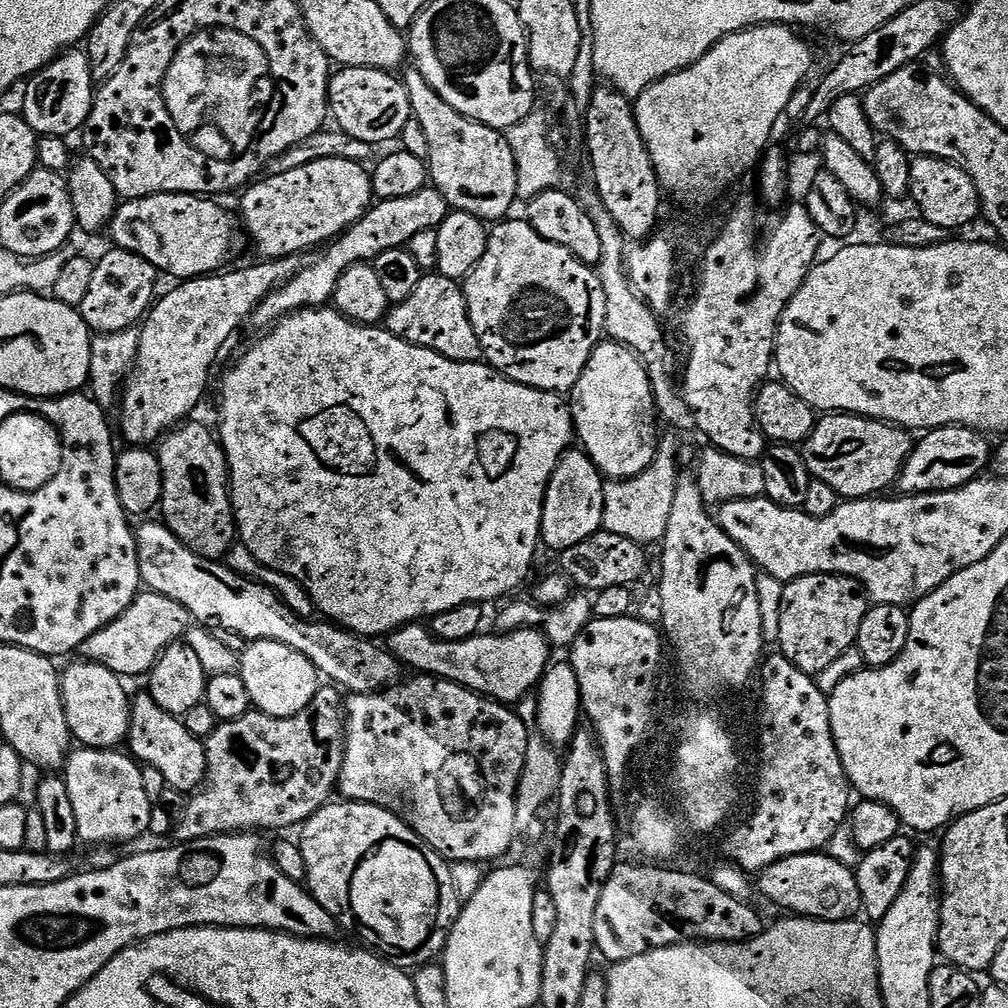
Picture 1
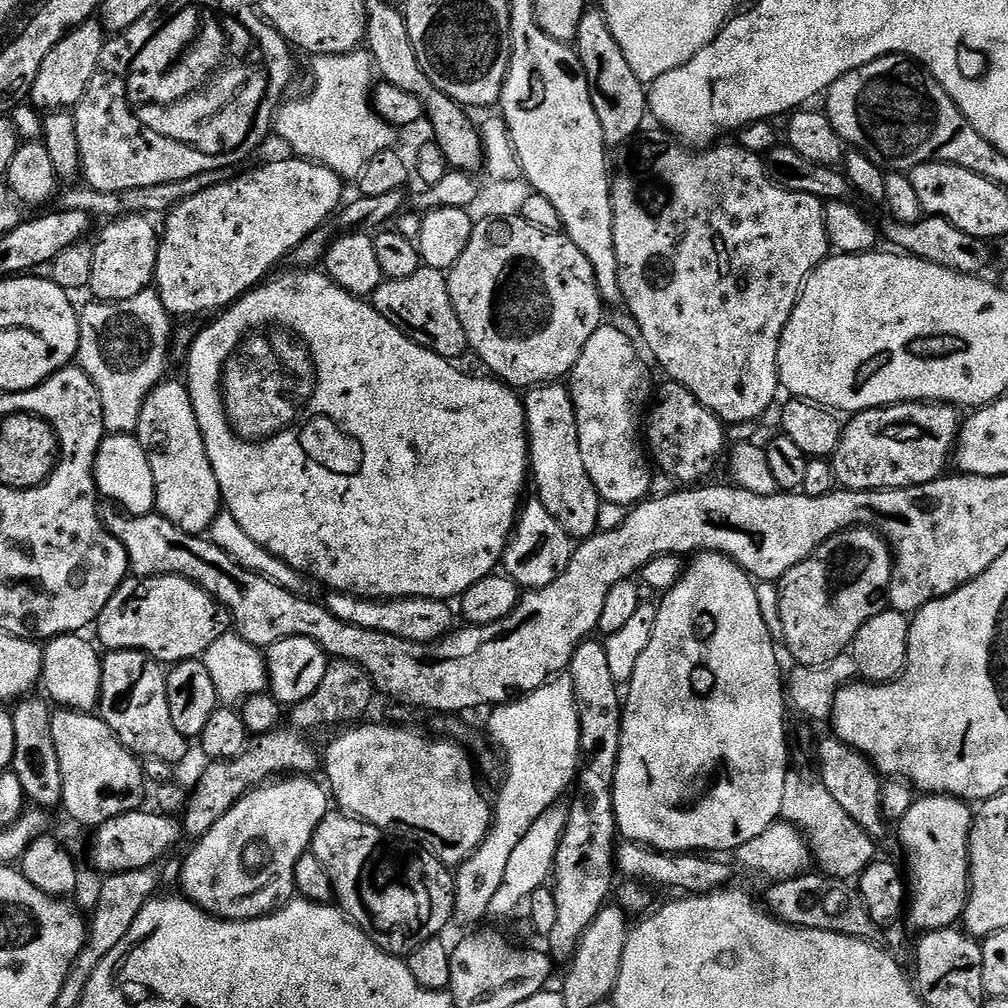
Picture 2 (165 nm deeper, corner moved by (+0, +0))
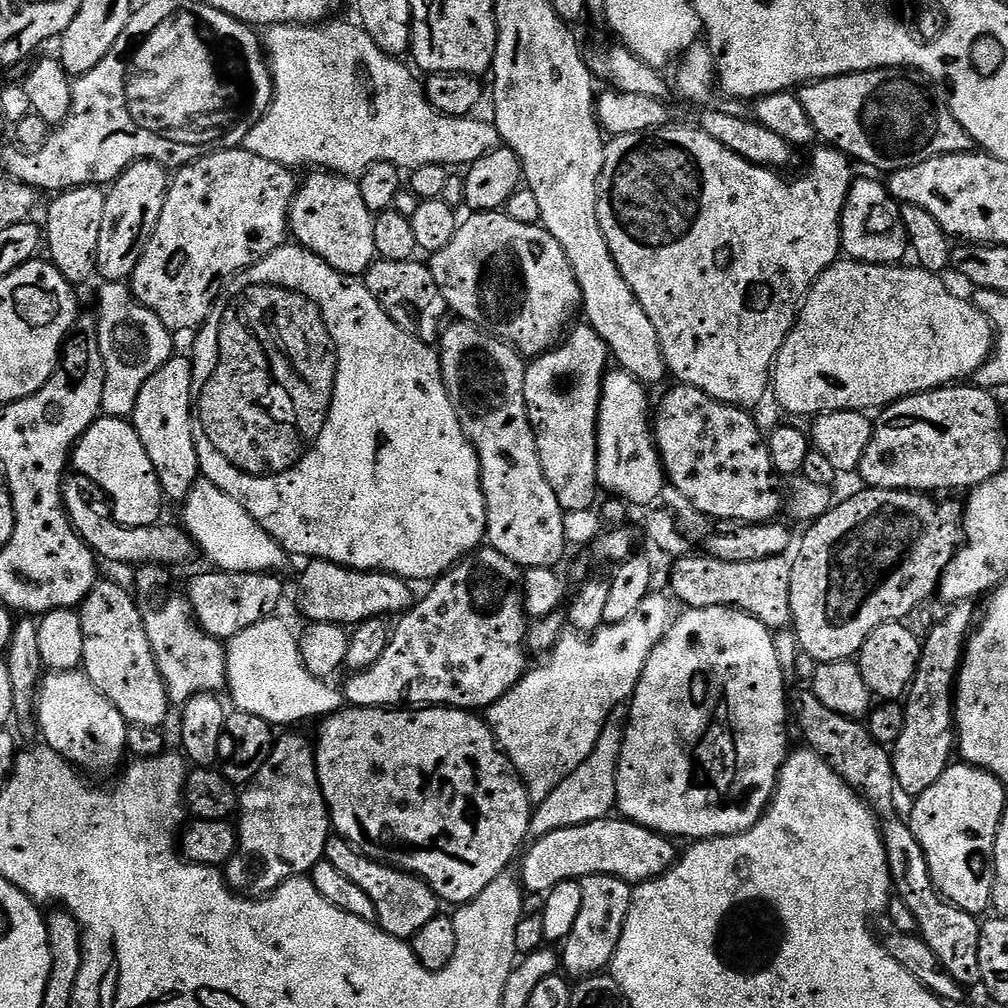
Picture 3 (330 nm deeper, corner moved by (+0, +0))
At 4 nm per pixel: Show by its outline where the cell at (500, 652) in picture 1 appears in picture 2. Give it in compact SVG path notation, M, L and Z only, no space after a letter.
M329 591L327 595L326 606L330 610L330 614L334 614L334 618L342 618L342 622L346 622L350 626L362 626L362 630L378 630L382 634L394 634L394 638L406 638L406 642L431 644L439 641L440 637L447 636L454 628L454 623L452 624L454 608L446 600L418 598L417 596L402 598L401 600L366 600L358 596L351 596L348 592L334 591Z

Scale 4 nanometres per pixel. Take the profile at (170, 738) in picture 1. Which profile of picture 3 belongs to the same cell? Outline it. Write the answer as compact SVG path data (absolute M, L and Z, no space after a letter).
M100 578L79 605L84 639L82 671L129 724L160 728L170 709L168 687L150 650L150 638L146 638L144 613L128 592L114 581Z

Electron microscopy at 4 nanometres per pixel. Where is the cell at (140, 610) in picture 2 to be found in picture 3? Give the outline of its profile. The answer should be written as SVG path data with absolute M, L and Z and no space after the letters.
M207 571L200 572L193 578L190 603L200 629L215 640L233 640L238 634L242 634L242 630L246 630L246 626L254 626L254 622L277 615L276 607L284 596L284 584L279 580L279 575L271 572Z

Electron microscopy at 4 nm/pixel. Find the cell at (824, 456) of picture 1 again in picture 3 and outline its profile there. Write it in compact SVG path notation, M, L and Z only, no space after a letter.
M945 386L942 388L934 388L930 392L918 392L915 396L906 396L903 400L895 400L893 404L889 404L887 408L879 413L880 417L875 417L872 426L872 437L870 442L862 449L858 461L858 473L865 481L863 482L869 488L898 488L910 492L923 492L925 494L940 494L943 488L964 488L963 490L971 490L977 488L982 482L986 482L1001 472L1006 467L1004 460L1004 428L1000 425L1000 410L1002 404L995 399L993 393L989 389L977 386L970 388L960 388L964 386Z

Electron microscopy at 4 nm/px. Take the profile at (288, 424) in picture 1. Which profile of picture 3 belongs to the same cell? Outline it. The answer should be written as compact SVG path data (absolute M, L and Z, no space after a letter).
M295 242L285 243L284 247L277 250L273 255L262 258L259 264L260 270L256 270L256 276L272 276L272 280L268 280L268 282L248 282L246 286L238 286L238 288L234 286L234 290L230 290L230 294L223 294L226 303L224 308L220 308L220 320L216 324L216 338L220 340L220 348L216 348L216 362L214 362L212 368L192 372L192 406L194 409L192 433L194 434L194 446L198 454L203 479L209 480L214 486L218 486L218 490L230 494L230 498L234 498L234 502L238 502L243 506L250 514L250 518L254 518L254 522L258 522L258 526L262 526L262 530L266 530L271 534L284 547L285 552L293 557L308 556L304 558L309 561L329 560L338 566L353 568L359 572L388 572L392 576L398 576L401 580L409 582L417 582L416 580L431 582L435 580L436 577L441 576L449 568L453 568L459 560L463 560L468 553L481 547L485 543L488 531L488 511L484 501L484 491L480 488L480 459L475 446L464 437L462 426L454 414L454 406L450 402L442 378L437 349L431 344L425 344L423 340L414 338L406 330L402 330L396 325L386 314L386 310L382 310L382 306L374 298L374 294L370 294L370 290L364 285L363 279L355 276L343 276L322 258L318 258L313 252L307 252Z

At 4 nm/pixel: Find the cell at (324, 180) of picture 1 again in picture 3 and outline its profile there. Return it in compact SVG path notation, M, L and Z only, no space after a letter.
M243 146L210 152L177 172L176 177L171 177L158 222L144 240L144 250L131 270L130 287L137 303L149 308L169 330L196 330L210 314L214 303L212 287L219 280L235 277L237 272L284 247L290 236L288 211L296 196L298 176L293 169L266 162L266 158L250 154Z

